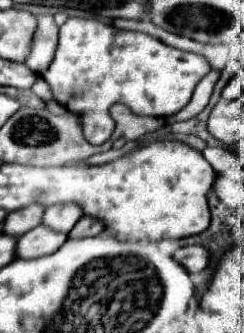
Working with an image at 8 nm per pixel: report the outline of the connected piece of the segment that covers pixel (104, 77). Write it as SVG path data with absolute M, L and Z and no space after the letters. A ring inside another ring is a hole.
M68 18L60 26L60 40L58 40L56 56L50 68L42 74L42 78L50 84L58 104L68 108L70 112L80 114L86 140L90 144L104 144L112 136L112 118L108 114L108 108L112 104L120 102L128 106L132 114L140 114L140 116L168 118L180 112L190 102L190 96L196 84L208 72L210 72L210 64L204 56L166 46L164 42L158 42L158 38L152 38L144 32L118 30L114 26L106 26L92 18Z

